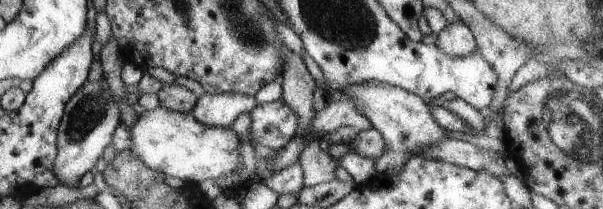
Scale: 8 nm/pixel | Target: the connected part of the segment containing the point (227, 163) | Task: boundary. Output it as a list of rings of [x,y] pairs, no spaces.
[[[164,107],[145,111],[130,127],[130,152],[148,168],[176,176],[187,185],[198,186],[204,180],[224,178],[242,167],[241,139],[231,126],[206,126],[192,113],[177,113]]]

